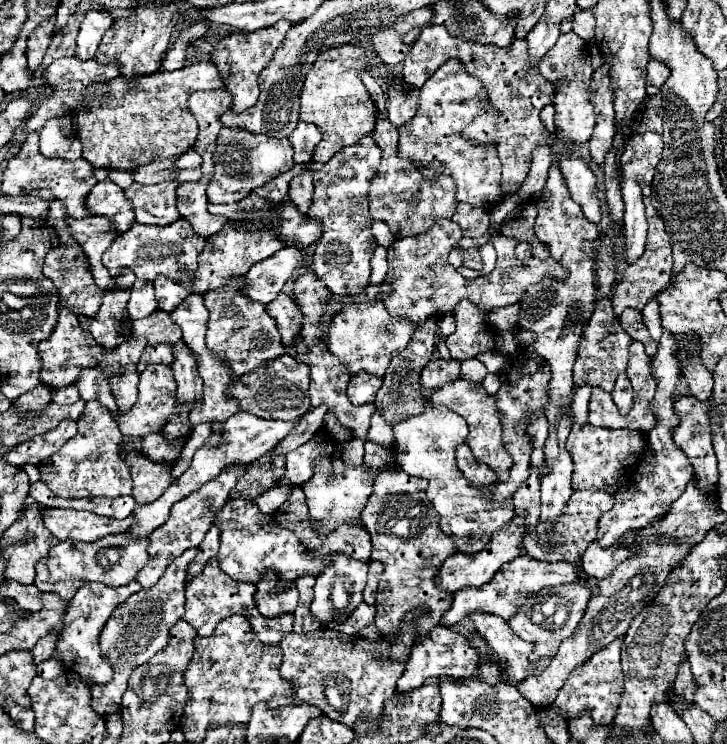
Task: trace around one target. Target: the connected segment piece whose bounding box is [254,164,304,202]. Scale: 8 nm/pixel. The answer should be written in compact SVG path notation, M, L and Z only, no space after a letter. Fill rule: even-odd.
M294 164L292 170L288 170L288 172L280 174L280 176L276 176L272 182L266 182L266 186L256 188L254 192L256 192L258 196L262 196L262 198L268 198L268 200L274 200L274 202L282 202L282 200L286 198L290 180L292 180L294 176L302 174L302 170L304 170L304 164Z

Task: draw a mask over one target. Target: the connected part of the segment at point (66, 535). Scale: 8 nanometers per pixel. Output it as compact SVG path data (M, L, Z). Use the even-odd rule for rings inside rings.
M46 508L42 512L44 526L58 538L58 540L82 540L82 542L96 542L114 532L126 532L132 526L132 518L112 520L92 512L76 512L76 510L60 510L60 508Z

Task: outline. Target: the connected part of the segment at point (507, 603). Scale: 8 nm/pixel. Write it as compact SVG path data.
M518 556L512 562L504 564L492 578L492 582L480 586L480 588L464 588L458 590L454 594L454 602L452 606L442 614L440 618L440 626L456 626L460 620L468 618L474 612L486 612L486 614L496 614L504 620L512 618L512 614L516 614L516 610L524 604L524 600L532 594L536 594L538 590L546 588L546 586L558 586L558 584L572 584L578 580L578 572L582 570L582 558L576 558L576 562L554 562L554 564L546 564L546 562L536 562L528 556Z

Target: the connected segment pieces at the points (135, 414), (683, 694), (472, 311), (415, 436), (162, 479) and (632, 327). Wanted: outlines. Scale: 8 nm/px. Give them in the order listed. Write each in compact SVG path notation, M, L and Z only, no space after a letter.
M148 366L142 374L140 374L140 384L138 384L138 402L132 406L132 410L128 414L120 416L120 432L124 436L144 436L150 432L160 432L164 428L164 422L168 420L168 414L172 414L172 410L180 408L176 402L176 380L172 374L170 366Z
M684 660L680 664L680 670L678 670L678 676L676 676L676 682L674 682L674 692L678 698L682 698L682 702L688 706L688 704L694 704L694 692L696 692L696 682L692 678L692 672L690 672L690 664Z
M460 302L454 310L456 318L456 332L446 338L446 346L456 360L474 358L480 352L494 350L494 336L496 332L490 330L486 322L486 314L482 310L476 310L476 306L470 306L470 302Z
M426 402L426 410L416 416L406 416L394 424L394 440L396 440L396 456L400 466L412 474L428 480L428 500L440 514L440 528L448 534L460 552L476 554L486 544L488 538L506 522L514 518L514 500L508 498L504 502L494 500L496 484L486 488L472 486L464 474L456 466L456 448L464 444L468 436L468 424L464 418L456 416L456 412L446 406L430 406Z
M128 452L126 466L132 476L132 496L138 504L150 504L172 484L170 466L148 460L144 454Z
M624 310L620 316L620 324L632 338L640 340L646 346L648 356L656 354L656 342L650 338L650 334L642 322L642 314L638 310Z

